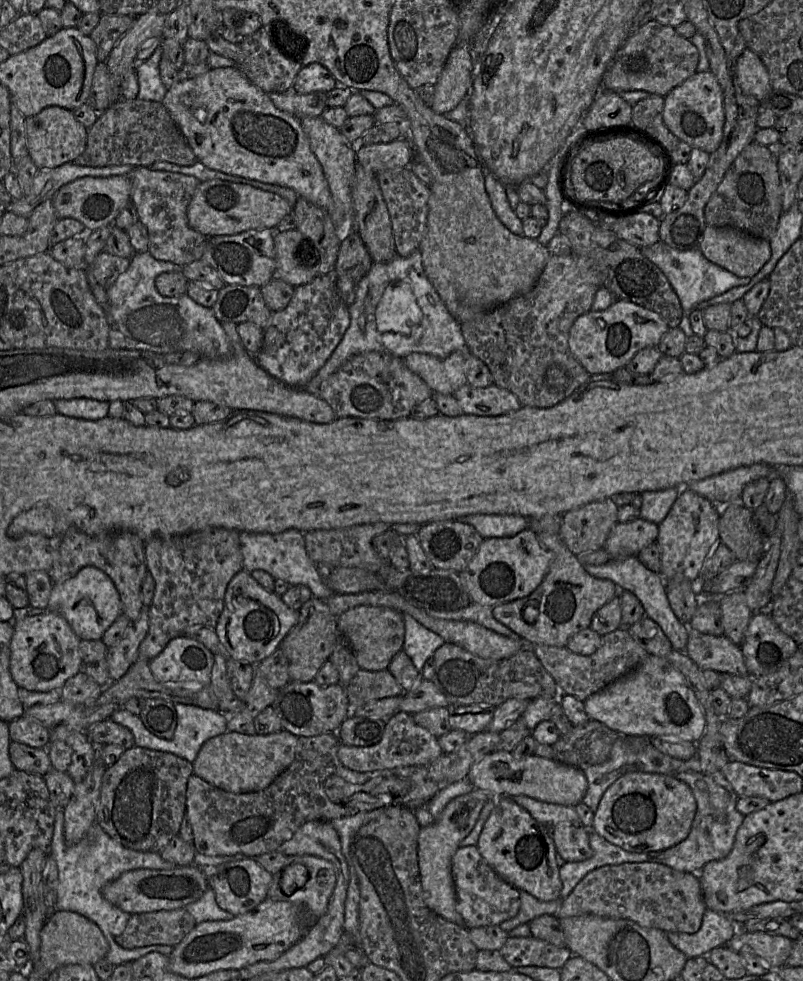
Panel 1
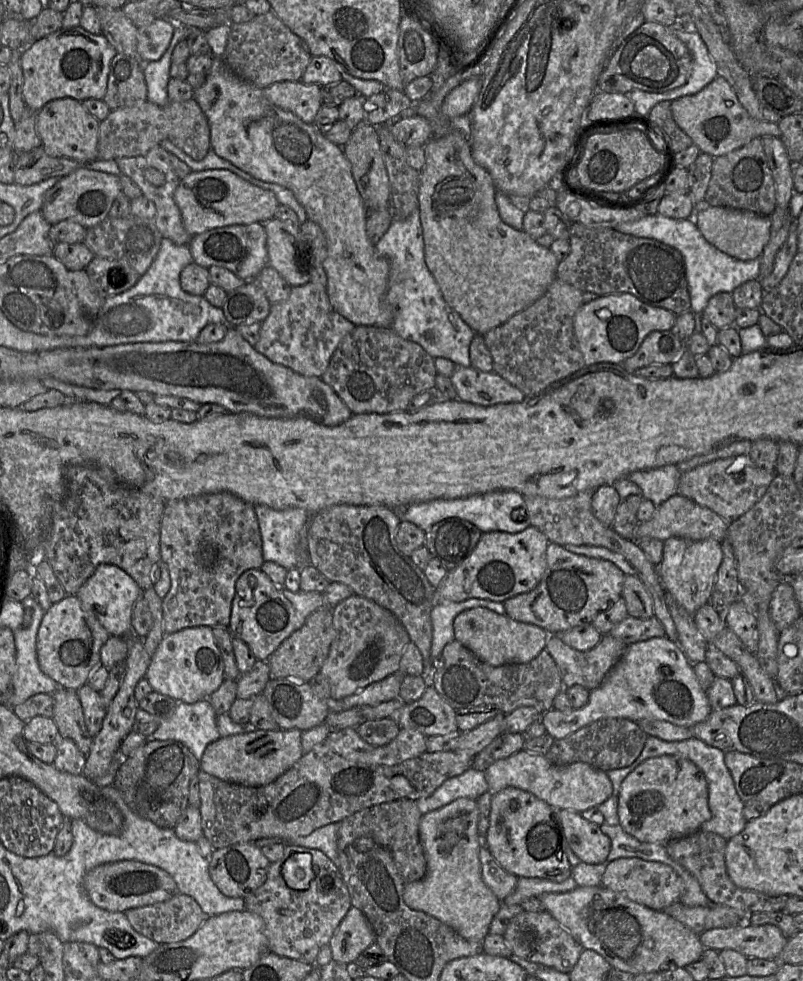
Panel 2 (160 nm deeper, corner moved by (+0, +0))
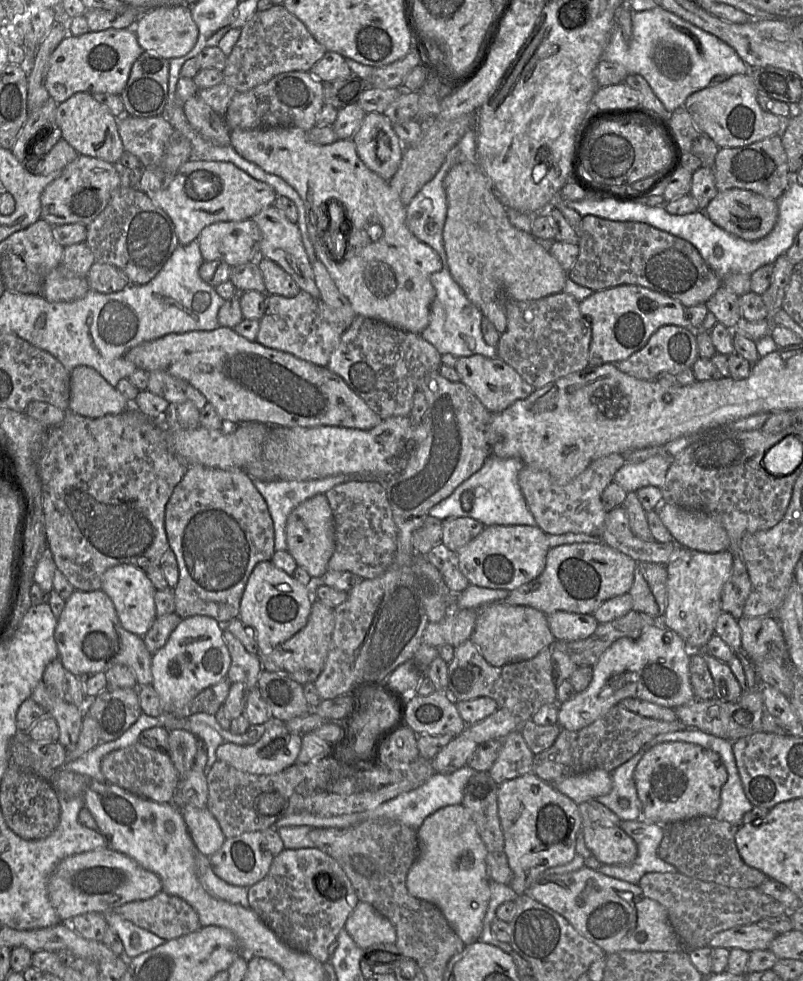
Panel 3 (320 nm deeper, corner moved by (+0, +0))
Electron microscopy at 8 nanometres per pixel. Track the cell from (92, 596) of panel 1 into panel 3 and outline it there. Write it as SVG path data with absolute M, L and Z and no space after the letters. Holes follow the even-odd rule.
M130 564L112 566L102 576L101 590L113 602L121 626L125 630L143 637L157 617L154 602L157 590L148 579L146 572Z

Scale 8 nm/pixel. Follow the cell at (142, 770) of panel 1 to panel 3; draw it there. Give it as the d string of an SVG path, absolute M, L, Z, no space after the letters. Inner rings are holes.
M186 730L170 731L167 754L182 780L184 775L193 768L197 754L197 738Z

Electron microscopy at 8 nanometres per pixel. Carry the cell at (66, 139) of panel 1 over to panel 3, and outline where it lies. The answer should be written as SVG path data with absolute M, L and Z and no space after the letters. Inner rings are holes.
M77 92L57 102L52 125L59 128L61 137L73 147L78 155L115 164L124 151L118 132L117 117L114 117L106 106L97 102L88 92Z

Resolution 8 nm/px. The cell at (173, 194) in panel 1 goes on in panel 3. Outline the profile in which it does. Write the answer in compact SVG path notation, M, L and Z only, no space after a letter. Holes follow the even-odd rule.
M128 114L117 117L118 132L124 151L135 155L147 168L160 166L174 129L161 115L136 117Z

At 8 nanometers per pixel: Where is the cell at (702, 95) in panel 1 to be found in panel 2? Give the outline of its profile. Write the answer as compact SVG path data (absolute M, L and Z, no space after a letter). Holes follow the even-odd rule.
M720 75L698 93L671 101L671 111L677 125L693 140L700 151L714 158L738 149L756 137L779 137L781 133L778 123L751 117L739 102L729 82Z

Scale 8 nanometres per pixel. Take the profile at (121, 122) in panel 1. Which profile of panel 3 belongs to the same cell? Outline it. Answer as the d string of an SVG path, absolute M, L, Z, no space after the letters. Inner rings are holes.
M60 137L51 149L41 157L35 157L34 152L27 156L25 169L33 175L47 175L56 170L62 170L72 162L78 153L62 137Z

